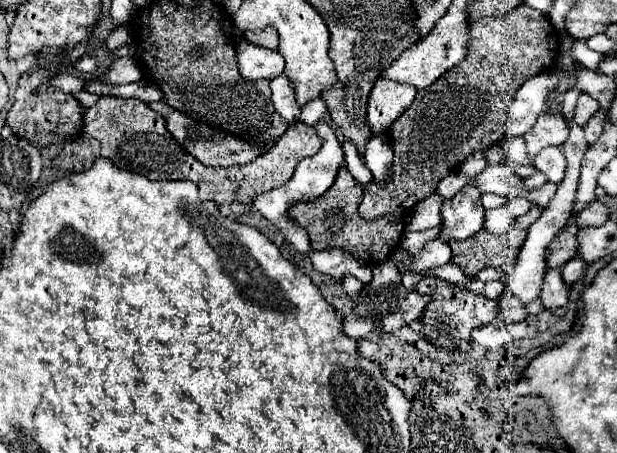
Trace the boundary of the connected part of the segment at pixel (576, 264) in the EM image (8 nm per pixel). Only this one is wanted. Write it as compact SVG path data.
M575 255L569 263L565 263L565 265L561 265L561 277L563 277L563 281L567 283L567 285L571 285L571 283L575 283L577 279L581 279L583 277L583 273L585 273L585 269L589 267L589 263L585 263L579 255Z

